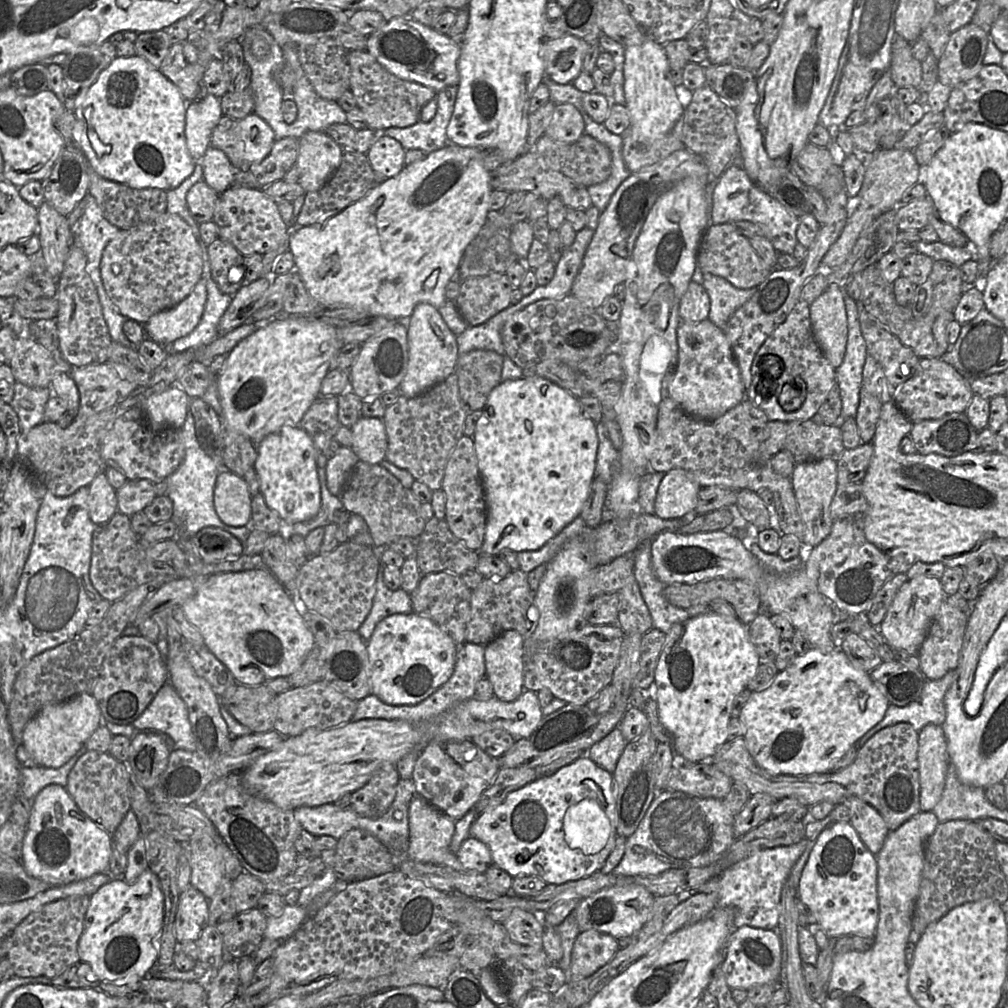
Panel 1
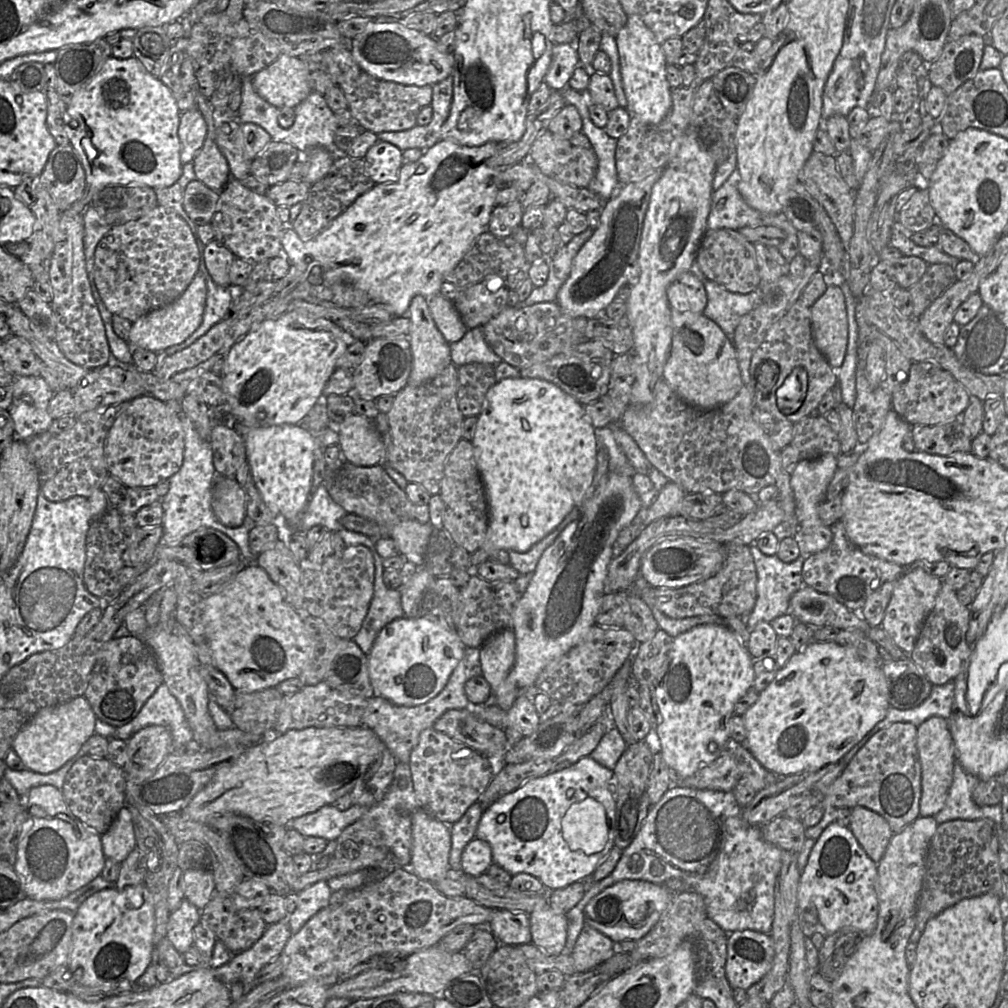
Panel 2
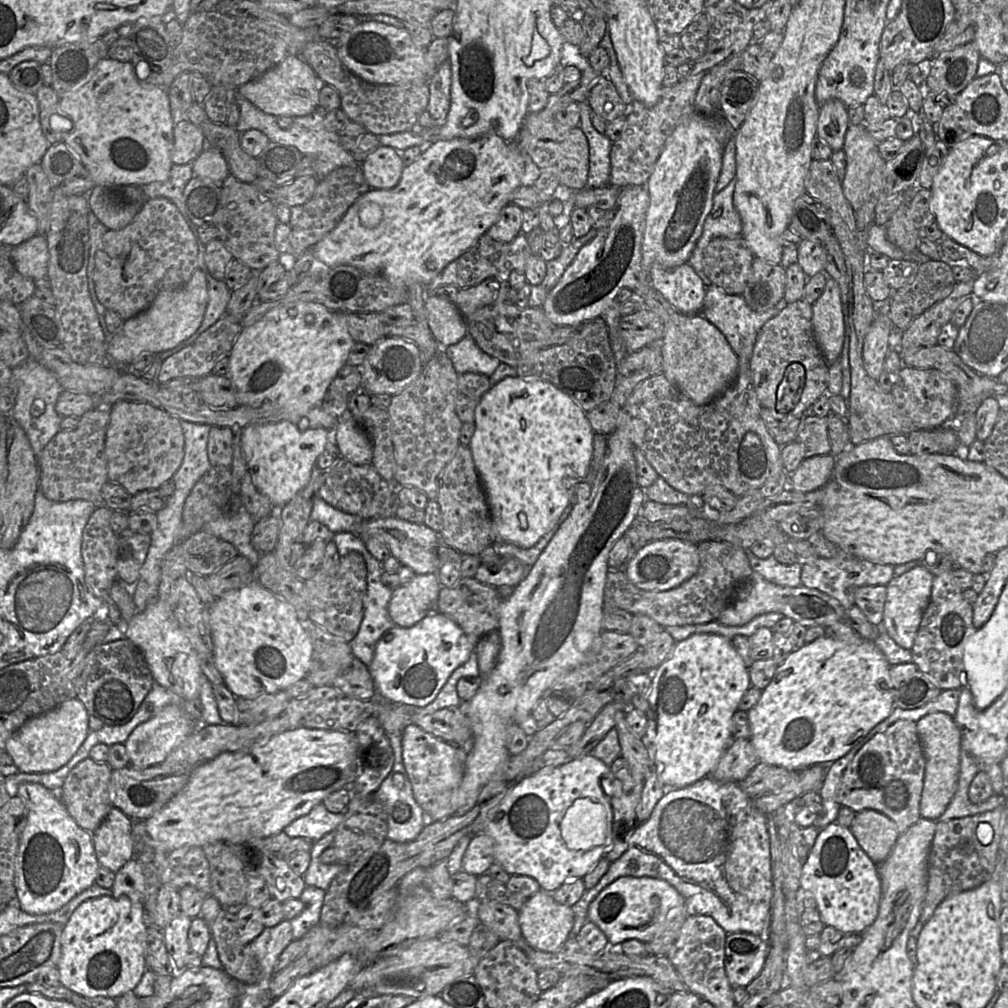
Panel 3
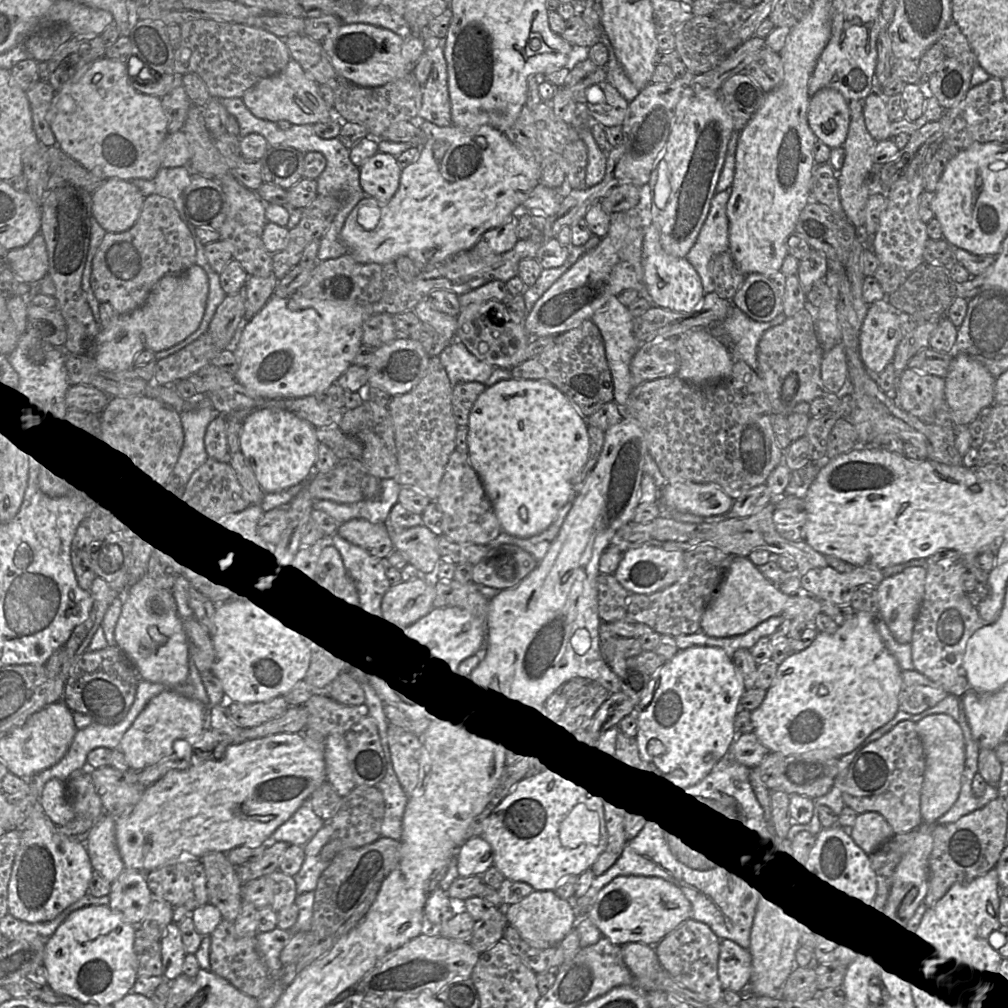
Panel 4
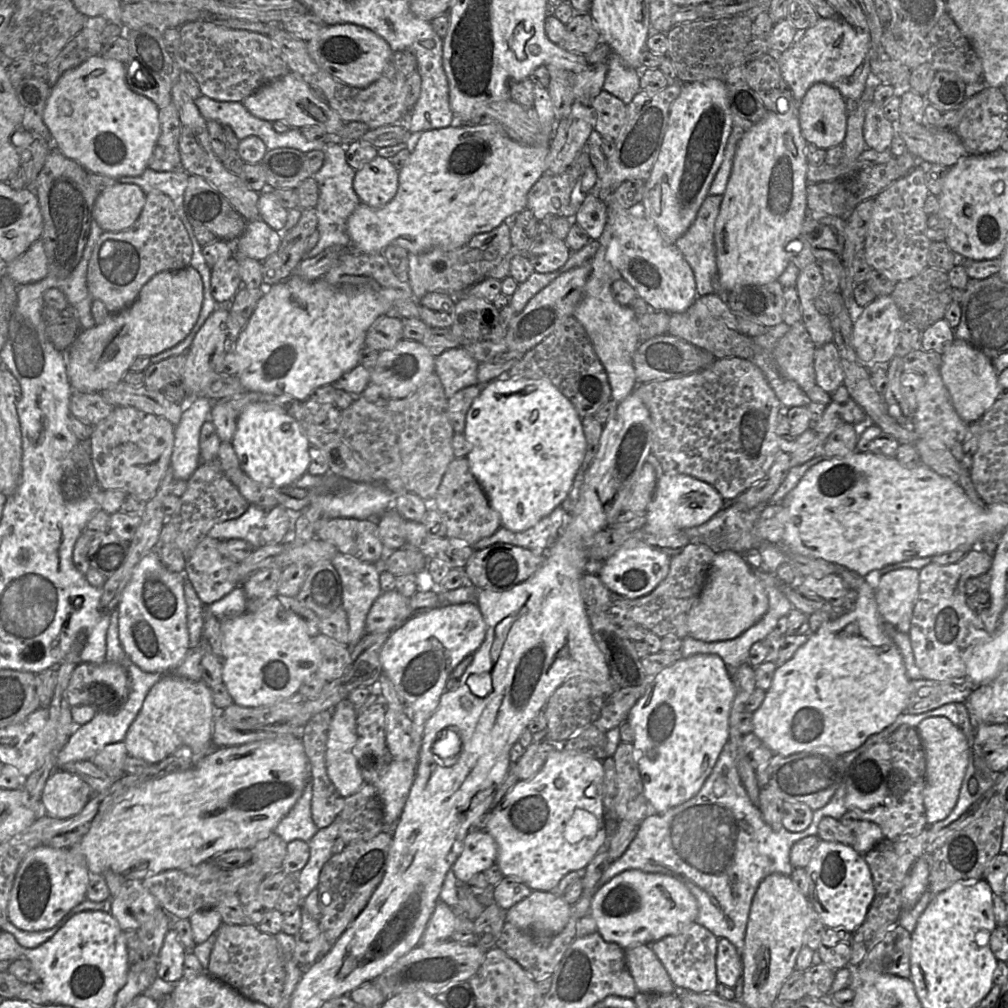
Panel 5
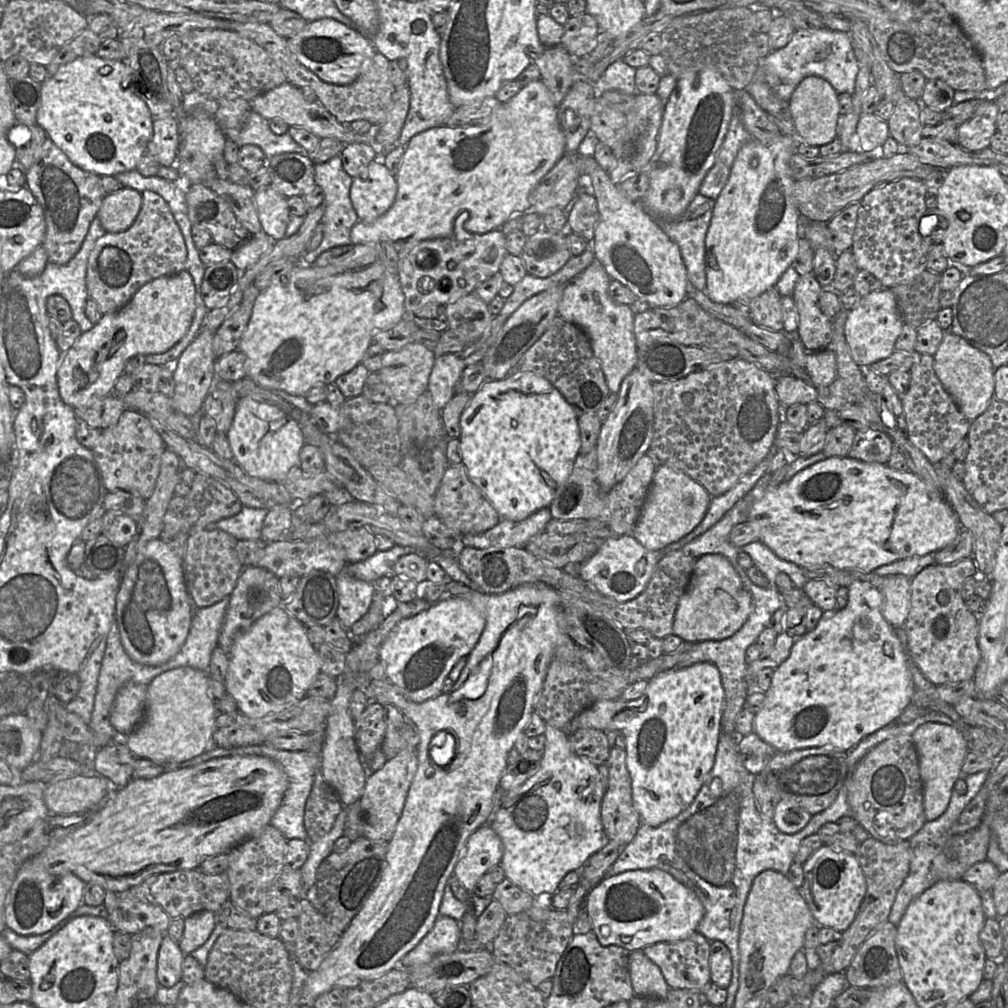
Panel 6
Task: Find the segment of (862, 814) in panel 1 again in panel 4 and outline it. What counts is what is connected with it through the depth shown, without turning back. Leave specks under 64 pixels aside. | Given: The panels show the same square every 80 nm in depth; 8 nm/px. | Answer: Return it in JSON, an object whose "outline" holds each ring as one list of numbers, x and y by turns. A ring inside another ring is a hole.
{"outline":[[875,812,857,815,849,835,867,855,875,852,894,836,891,826,881,815]]}

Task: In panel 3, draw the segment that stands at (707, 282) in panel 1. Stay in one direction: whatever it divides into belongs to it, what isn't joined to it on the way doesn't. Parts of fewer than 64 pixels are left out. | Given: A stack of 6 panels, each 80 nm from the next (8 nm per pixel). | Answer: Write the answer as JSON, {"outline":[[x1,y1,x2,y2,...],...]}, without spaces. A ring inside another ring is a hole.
{"outline":[[710,284,706,288,706,296,700,314,721,331,739,359,750,361,759,331,784,306,784,300,782,300,776,307,770,310,755,312,747,306,741,295,728,295,722,289]]}

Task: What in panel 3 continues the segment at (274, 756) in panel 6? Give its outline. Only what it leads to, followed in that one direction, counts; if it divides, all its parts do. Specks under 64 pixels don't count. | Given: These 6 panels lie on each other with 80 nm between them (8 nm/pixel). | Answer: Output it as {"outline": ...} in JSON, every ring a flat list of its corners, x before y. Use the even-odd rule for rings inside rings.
{"outline":[[319,804,309,814,291,822,283,832,291,839,305,838,316,842,327,833,335,831,344,818,344,813,331,813,323,804]]}

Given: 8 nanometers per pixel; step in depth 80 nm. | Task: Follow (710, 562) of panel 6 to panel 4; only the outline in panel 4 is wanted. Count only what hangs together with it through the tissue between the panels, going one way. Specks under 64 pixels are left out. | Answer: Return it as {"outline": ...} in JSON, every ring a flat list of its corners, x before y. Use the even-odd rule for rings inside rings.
{"outline":[[732,557,730,565,701,618,700,631,709,637,732,637,744,634,772,616,804,618,812,625,822,606,817,597,799,592,787,595,765,578,747,557]]}

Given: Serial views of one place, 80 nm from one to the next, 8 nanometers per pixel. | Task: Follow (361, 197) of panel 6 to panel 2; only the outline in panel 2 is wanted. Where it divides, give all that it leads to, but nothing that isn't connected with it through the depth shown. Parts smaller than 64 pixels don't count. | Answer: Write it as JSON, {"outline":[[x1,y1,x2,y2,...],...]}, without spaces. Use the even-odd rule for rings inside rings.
{"outline":[[378,140,366,153,366,170,375,184,396,182,403,166,402,157,397,146]]}

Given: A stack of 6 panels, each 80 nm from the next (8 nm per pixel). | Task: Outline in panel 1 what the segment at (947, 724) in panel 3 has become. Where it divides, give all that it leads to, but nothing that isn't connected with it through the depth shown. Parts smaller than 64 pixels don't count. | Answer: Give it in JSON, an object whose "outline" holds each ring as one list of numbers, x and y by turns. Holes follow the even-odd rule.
{"outline":[[928,724,918,733,920,810,930,812,939,802,950,764,942,726]]}

